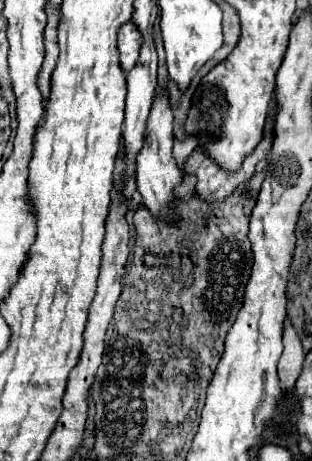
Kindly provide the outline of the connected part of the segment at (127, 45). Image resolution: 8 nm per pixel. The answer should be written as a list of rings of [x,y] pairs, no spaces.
[[[128,21],[120,27],[120,33],[118,33],[118,53],[120,53],[120,67],[128,73],[136,61],[138,61],[138,55],[140,55],[140,45],[142,45],[142,35],[140,31]]]

